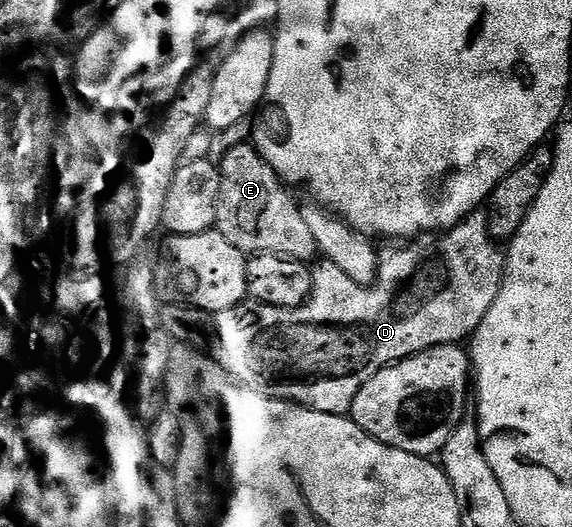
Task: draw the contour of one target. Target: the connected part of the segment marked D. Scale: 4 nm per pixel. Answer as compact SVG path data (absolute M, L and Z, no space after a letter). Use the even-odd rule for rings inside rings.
M471 216L465 222L459 222L452 230L445 231L441 236L435 237L433 240L410 240L399 250L394 250L391 254L383 253L380 258L380 281L371 286L362 286L356 280L352 280L343 269L338 268L336 264L327 260L322 260L319 266L313 267L314 281L312 289L314 289L314 303L293 306L292 308L284 308L283 306L268 306L265 304L243 304L241 306L233 306L231 310L223 310L217 315L216 326L220 331L220 342L230 349L230 355L224 359L225 365L228 367L231 375L243 386L259 390L267 394L269 398L280 398L286 401L293 401L299 405L306 405L310 409L322 411L325 414L346 416L353 409L355 398L360 392L360 388L364 388L364 384L368 384L368 380L372 380L372 376L376 376L376 372L380 372L386 366L393 366L395 362L402 362L406 358L412 358L416 354L421 354L424 350L431 350L437 346L452 346L455 344L465 343L465 338L469 334L477 335L482 328L484 316L488 316L488 308L492 308L492 304L498 299L498 293L502 291L502 281L506 279L506 257L503 247L502 250L499 243L490 235L490 227L485 217Z

